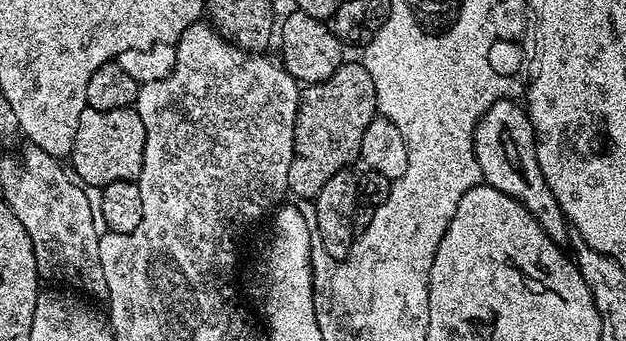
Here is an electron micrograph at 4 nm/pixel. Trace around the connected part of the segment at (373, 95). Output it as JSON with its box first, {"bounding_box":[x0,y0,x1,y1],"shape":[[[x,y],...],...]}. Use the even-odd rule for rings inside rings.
{"bounding_box":[289,62,377,201],"shape":[[[344,62],[332,73],[324,83],[312,83],[302,92],[299,100],[299,112],[295,122],[295,156],[293,165],[289,165],[290,194],[300,195],[307,201],[314,200],[321,193],[321,185],[333,177],[333,173],[350,168],[351,162],[359,159],[361,137],[365,137],[365,129],[377,118],[377,93],[373,85],[373,77],[364,69],[362,62]]]}

